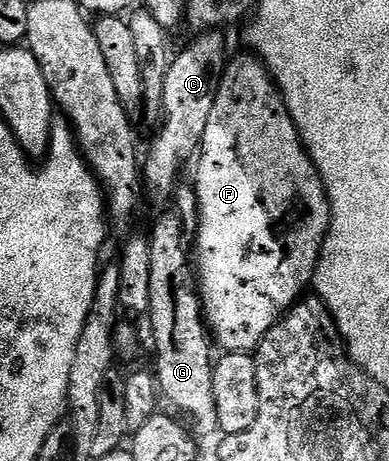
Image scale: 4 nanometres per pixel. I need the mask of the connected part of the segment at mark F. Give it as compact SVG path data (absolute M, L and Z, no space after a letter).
M253 54L238 56L227 63L226 69L216 90L216 102L212 102L212 114L208 114L208 126L204 129L204 138L200 155L197 157L198 177L192 181L192 187L198 194L198 264L196 260L196 276L200 281L200 297L205 323L212 333L213 339L226 352L253 353L258 344L268 334L268 330L282 319L284 313L303 295L302 287L309 285L314 279L314 269L318 267L318 257L322 255L322 243L326 241L326 231L330 229L330 200L326 196L326 188L318 177L316 166L310 161L298 128L290 117L290 111L282 101L282 94L274 82L269 68Z

